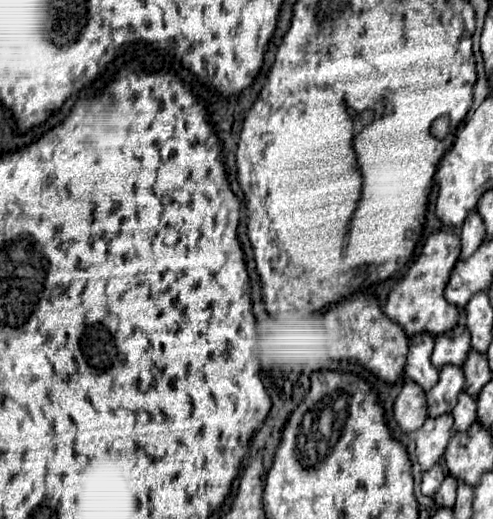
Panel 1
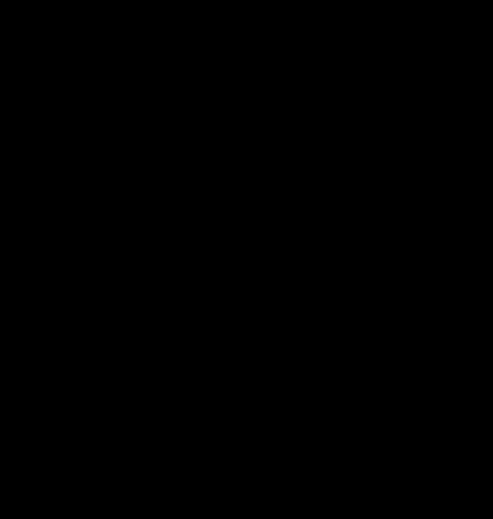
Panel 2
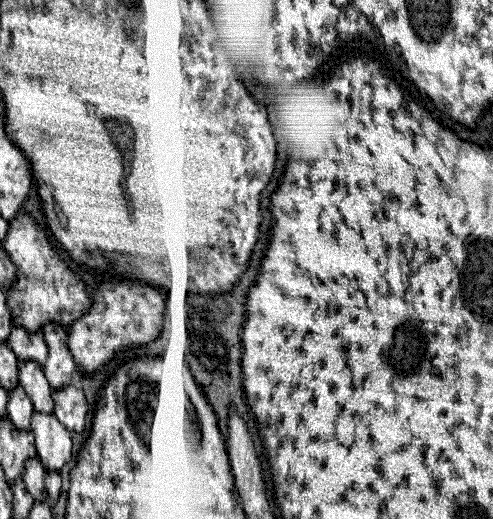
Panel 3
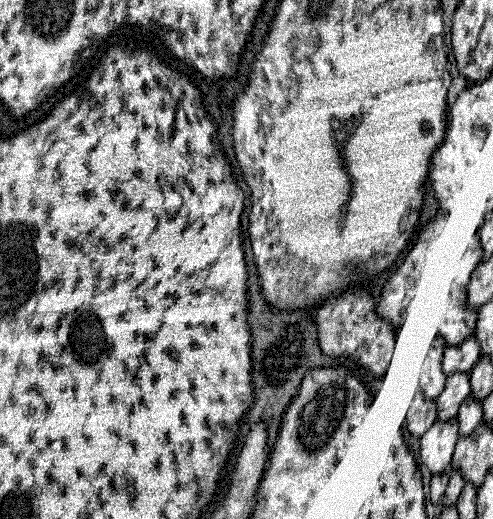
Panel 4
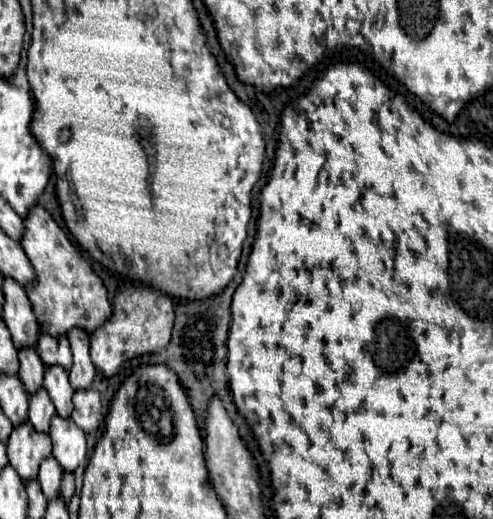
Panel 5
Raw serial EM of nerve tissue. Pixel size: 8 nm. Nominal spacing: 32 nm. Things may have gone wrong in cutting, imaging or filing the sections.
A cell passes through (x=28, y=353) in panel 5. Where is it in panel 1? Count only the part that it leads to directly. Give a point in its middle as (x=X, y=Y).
(x=476, y=369)

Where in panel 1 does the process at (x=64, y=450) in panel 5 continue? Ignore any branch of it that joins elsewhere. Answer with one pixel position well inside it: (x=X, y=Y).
(x=432, y=438)

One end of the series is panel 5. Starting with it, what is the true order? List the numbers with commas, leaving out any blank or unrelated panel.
5, 3, 4, 1

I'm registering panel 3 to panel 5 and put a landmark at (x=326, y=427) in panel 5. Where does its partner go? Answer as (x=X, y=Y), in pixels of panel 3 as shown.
(x=332, y=423)

